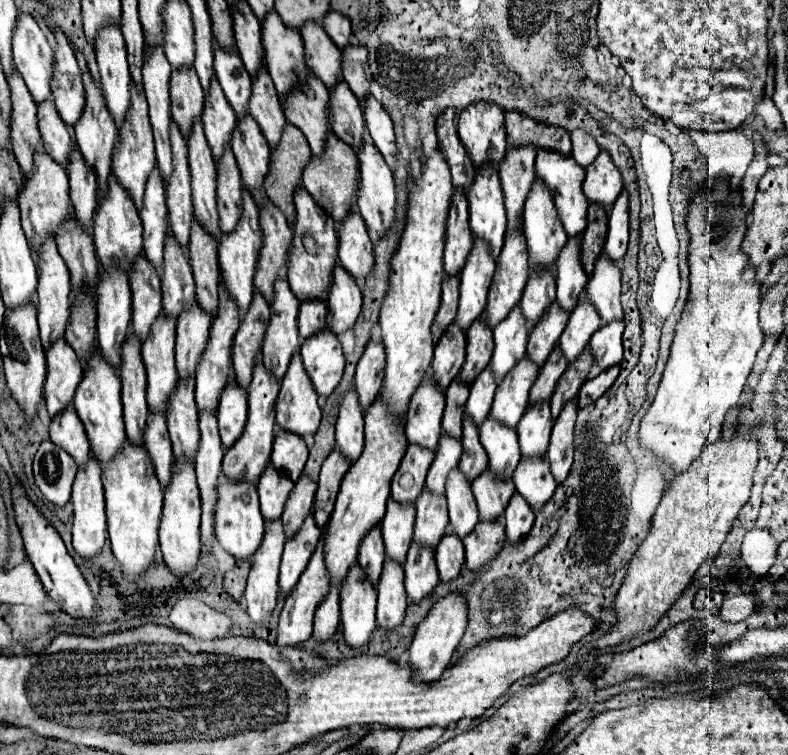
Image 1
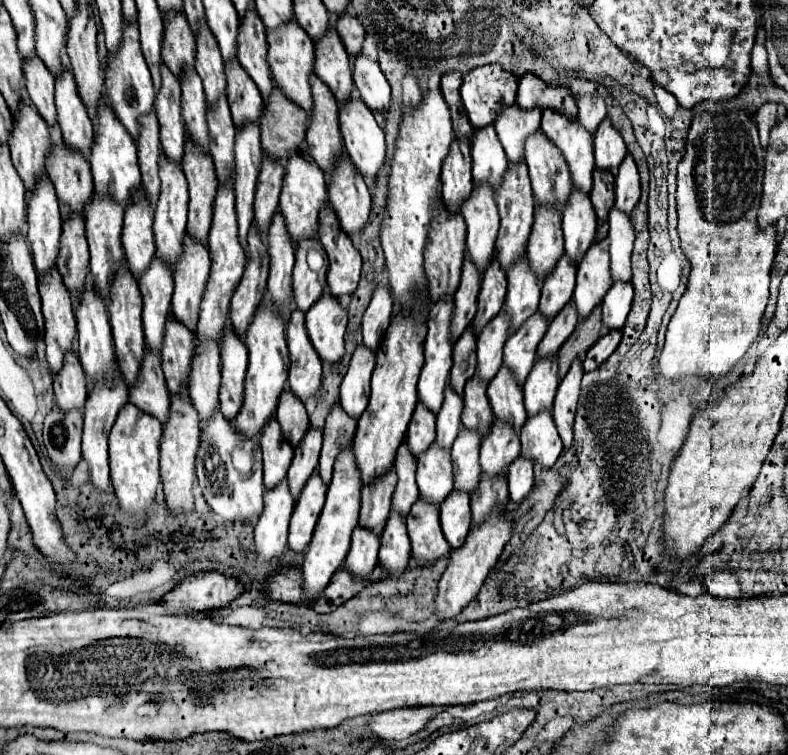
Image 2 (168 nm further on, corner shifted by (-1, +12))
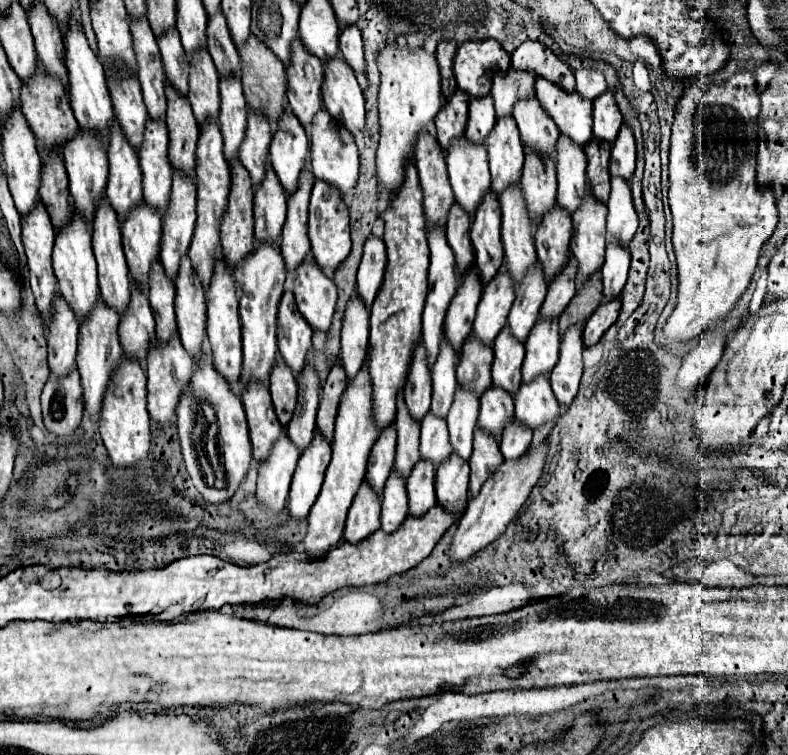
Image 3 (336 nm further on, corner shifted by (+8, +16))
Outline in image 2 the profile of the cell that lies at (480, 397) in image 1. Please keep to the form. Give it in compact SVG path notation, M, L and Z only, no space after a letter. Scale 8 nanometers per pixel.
M503 308L477 336L477 374L481 380L489 382L503 364L503 344L509 336L509 316Z

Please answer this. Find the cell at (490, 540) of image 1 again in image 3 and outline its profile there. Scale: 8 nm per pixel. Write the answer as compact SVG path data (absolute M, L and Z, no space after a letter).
M476 430L474 432L474 450L468 460L470 464L470 496L476 496L480 492L480 486L498 470L498 466L504 462L500 448L496 440L486 434Z

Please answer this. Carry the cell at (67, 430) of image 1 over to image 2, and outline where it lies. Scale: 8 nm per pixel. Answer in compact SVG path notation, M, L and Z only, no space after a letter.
M73 350L65 354L63 368L57 372L57 376L53 376L53 388L55 388L55 402L59 408L63 408L63 412L75 408L83 410L87 400L87 378Z

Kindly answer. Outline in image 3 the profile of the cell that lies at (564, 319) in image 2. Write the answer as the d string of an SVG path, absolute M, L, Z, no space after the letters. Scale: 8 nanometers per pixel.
M570 256L566 268L562 268L560 276L556 276L548 286L548 294L542 304L540 318L542 320L558 318L566 310L566 304L570 304L574 294L576 294L576 260L574 256Z

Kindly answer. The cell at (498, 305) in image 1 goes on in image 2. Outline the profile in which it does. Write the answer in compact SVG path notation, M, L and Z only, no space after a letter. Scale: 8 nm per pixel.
M523 160L519 164L509 164L509 168L495 192L495 200L497 200L497 208L499 208L499 216L501 216L501 228L499 228L495 248L497 248L497 258L503 266L503 270L507 270L519 256L523 256L523 252L527 248L527 240L529 240L531 224L533 224L533 214L535 214L531 180L529 180L529 172L527 172L527 164Z

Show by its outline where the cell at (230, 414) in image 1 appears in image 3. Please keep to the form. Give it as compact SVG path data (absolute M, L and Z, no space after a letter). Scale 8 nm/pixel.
M222 258L214 266L214 276L210 282L210 288L206 292L208 298L208 338L210 338L210 350L212 350L212 364L222 374L228 384L236 384L240 376L242 366L242 342L240 342L240 318L238 318L238 296L236 296L236 284L226 272L226 264L222 264Z

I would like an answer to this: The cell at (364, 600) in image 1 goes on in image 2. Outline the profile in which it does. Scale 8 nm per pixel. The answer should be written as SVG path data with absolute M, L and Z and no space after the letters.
M357 526L353 530L351 548L345 558L345 568L359 578L367 578L373 568L377 566L377 552L379 552L379 534L371 532L369 528Z

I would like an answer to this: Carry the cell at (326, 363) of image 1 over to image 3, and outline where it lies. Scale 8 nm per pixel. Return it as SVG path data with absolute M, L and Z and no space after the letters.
M310 262L294 274L294 298L300 314L312 326L312 330L328 332L336 306L336 286L334 282Z

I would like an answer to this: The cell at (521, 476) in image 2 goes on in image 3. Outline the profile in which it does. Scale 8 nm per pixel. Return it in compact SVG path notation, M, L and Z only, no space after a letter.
M512 420L506 426L506 432L502 434L500 452L504 454L504 460L518 460L530 450L530 442L532 442L532 432L522 428L516 420Z

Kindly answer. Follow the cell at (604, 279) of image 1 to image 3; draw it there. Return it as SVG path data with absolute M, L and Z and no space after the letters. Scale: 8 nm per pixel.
M622 178L612 180L610 200L608 200L608 236L606 242L622 244L624 248L630 244L632 236L638 230L638 216L632 206L630 186Z

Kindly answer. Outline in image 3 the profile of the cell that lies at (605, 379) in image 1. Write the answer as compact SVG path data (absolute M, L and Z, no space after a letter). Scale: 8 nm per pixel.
M610 300L610 302L602 304L584 326L584 332L582 332L584 346L590 348L590 346L598 344L602 334L616 322L618 314L620 314L620 300Z

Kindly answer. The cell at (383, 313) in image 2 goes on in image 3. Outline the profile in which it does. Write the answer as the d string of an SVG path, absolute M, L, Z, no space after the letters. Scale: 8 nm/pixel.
M370 236L364 244L364 256L358 268L358 296L368 308L372 308L374 298L382 286L386 264L388 256L384 242Z

